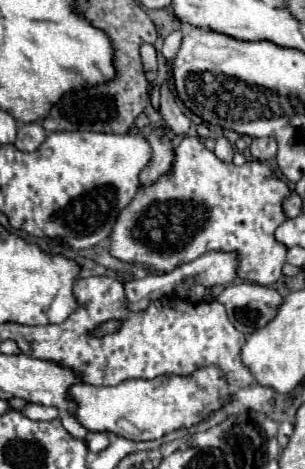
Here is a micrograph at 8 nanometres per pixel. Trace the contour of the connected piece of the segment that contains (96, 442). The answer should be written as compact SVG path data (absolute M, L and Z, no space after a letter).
M88 434L86 436L86 446L90 452L100 452L108 446L108 436L106 434Z

